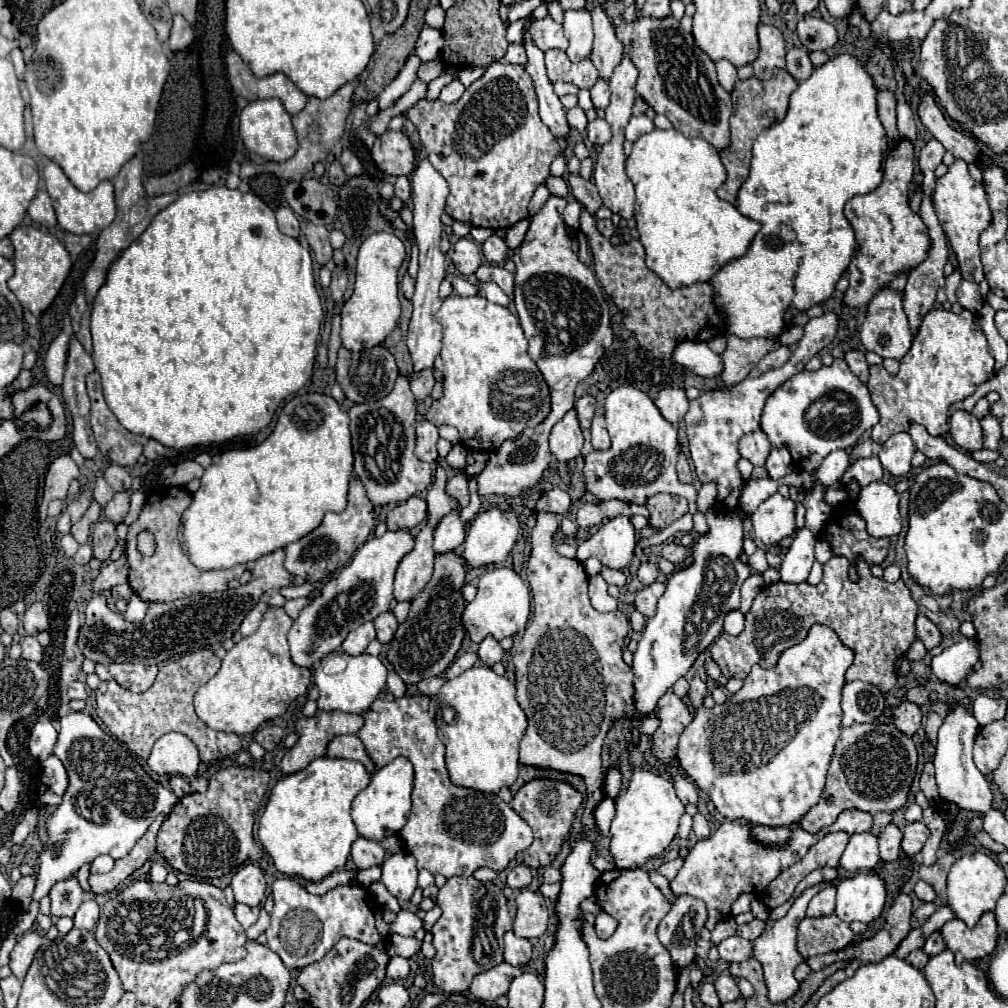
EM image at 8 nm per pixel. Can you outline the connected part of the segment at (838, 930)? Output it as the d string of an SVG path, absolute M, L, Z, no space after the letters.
M837 915L827 917L805 917L799 923L799 935L797 935L797 949L807 959L813 955L839 951L845 945L853 941L853 931L845 921L841 921Z

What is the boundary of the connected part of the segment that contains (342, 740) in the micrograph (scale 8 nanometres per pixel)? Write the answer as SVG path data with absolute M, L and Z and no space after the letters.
M337 735L329 745L327 745L327 755L329 757L345 757L345 759L357 759L365 765L369 773L373 773L373 763L367 757L363 743L359 741L357 735Z

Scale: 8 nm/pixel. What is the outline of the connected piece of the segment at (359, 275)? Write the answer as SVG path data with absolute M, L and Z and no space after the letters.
M373 233L367 237L357 255L355 289L349 301L341 309L341 341L345 349L363 351L379 345L397 325L401 315L397 295L397 271L405 259L405 245L393 233Z

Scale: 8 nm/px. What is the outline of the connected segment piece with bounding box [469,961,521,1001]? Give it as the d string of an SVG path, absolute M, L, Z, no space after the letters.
M501 963L489 971L483 971L479 973L473 983L471 983L471 993L477 997L477 999L483 999L483 1001L493 1001L501 995L507 993L509 989L509 983L521 973L521 969L509 965L509 963Z

